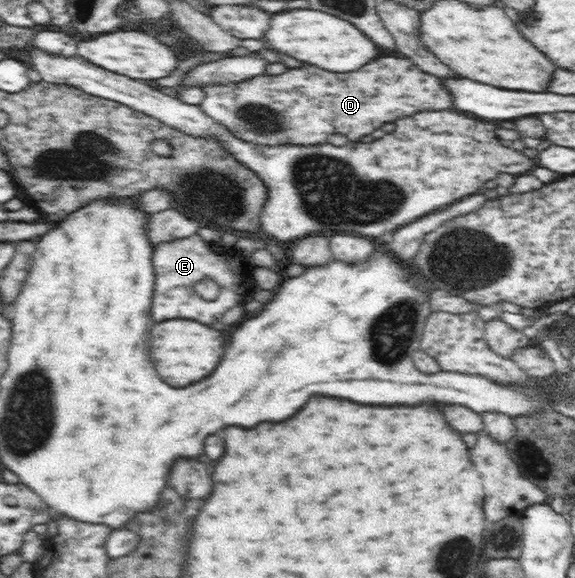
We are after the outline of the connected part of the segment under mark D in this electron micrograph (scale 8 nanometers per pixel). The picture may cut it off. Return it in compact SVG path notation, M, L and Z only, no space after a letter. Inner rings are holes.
M381 57L351 73L331 73L313 65L289 69L280 75L261 74L245 81L230 84L212 84L202 88L205 99L200 108L215 122L221 123L242 141L261 146L319 146L329 135L341 133L351 142L373 133L383 123L397 123L399 117L417 111L453 109L453 97L441 78L421 71L409 58Z

